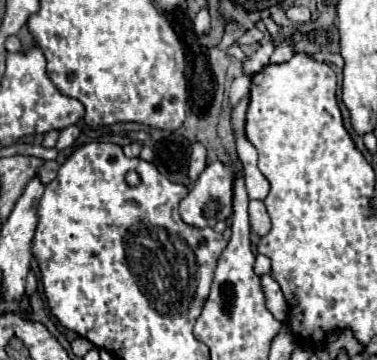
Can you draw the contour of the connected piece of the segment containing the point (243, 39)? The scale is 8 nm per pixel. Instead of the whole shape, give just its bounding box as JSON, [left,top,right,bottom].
[236,28,264,46]

